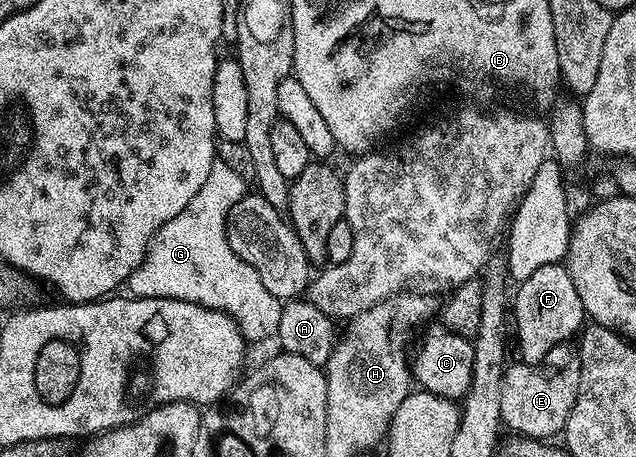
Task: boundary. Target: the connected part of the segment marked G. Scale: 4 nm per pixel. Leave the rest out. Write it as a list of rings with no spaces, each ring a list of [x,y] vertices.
[[[214,159],[211,174],[207,174],[207,182],[199,189],[199,194],[171,218],[153,235],[145,261],[129,275],[127,281],[128,295],[139,300],[182,300],[195,302],[204,308],[226,312],[241,327],[241,334],[246,341],[266,338],[277,334],[279,330],[279,314],[283,301],[275,298],[267,286],[263,286],[263,278],[255,274],[255,270],[247,262],[243,262],[229,245],[229,236],[225,232],[227,214],[235,202],[247,195],[247,183],[235,174],[221,160]]]

